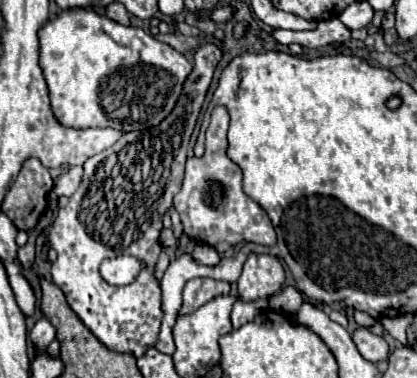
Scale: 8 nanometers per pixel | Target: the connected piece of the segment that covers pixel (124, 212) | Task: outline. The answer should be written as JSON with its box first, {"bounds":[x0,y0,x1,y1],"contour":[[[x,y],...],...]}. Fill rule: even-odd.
{"bounds":[50,43,222,359],"contour":[[[214,43],[202,45],[194,53],[194,67],[188,79],[184,81],[184,89],[172,109],[172,113],[156,127],[146,129],[142,133],[130,131],[124,133],[116,145],[110,149],[86,159],[84,163],[84,177],[76,193],[70,197],[68,205],[58,209],[58,215],[50,227],[50,245],[56,249],[58,259],[52,263],[52,281],[64,291],[68,305],[72,311],[82,319],[82,323],[112,351],[130,353],[140,359],[148,349],[152,349],[158,341],[162,311],[160,311],[160,285],[154,275],[154,267],[160,255],[160,231],[162,231],[162,217],[172,207],[172,197],[180,191],[182,177],[184,177],[184,163],[186,151],[190,143],[190,135],[194,131],[198,113],[202,109],[206,91],[210,87],[214,69],[222,57],[222,49]],[[132,255],[144,263],[138,277],[124,287],[110,285],[100,275],[100,263],[110,257]]]}

